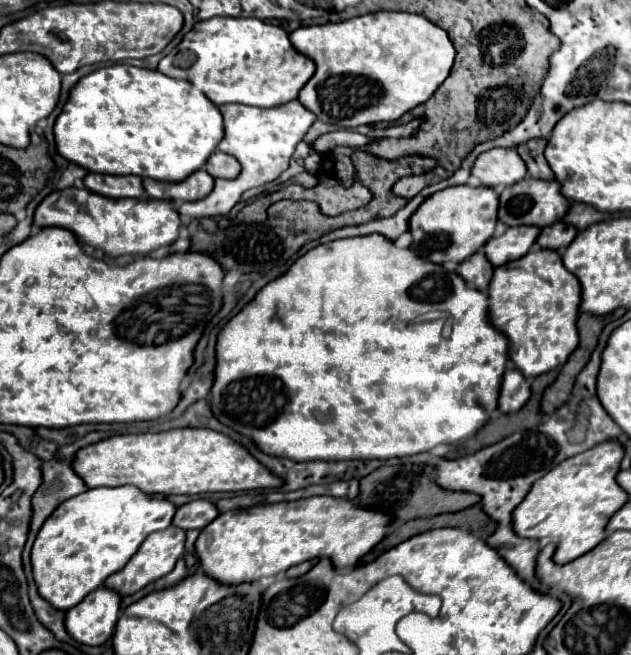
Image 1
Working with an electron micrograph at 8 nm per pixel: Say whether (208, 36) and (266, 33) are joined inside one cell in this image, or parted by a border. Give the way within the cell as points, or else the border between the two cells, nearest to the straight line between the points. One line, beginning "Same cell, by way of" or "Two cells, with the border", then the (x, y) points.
Same cell, by way of (208, 38), (254, 43)

